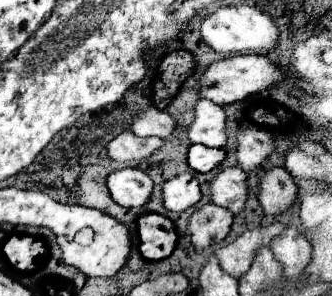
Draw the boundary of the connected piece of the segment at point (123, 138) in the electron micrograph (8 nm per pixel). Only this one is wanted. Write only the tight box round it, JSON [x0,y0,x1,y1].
[107,131,163,163]

